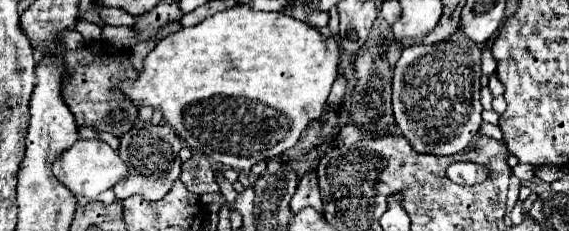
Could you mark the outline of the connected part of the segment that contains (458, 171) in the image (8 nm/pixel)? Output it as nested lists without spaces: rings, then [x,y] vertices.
[[[451,163],[447,167],[447,177],[453,181],[453,183],[459,183],[459,185],[477,185],[477,183],[483,183],[485,179],[489,179],[489,171],[485,165],[479,165],[479,163]]]

